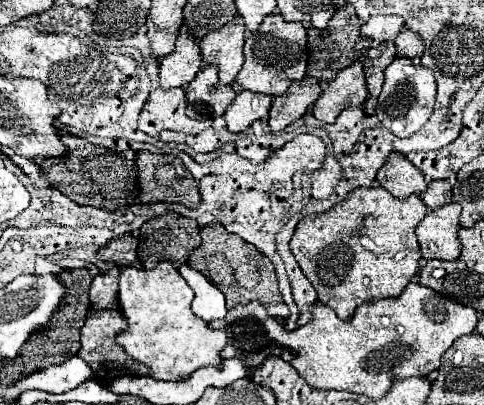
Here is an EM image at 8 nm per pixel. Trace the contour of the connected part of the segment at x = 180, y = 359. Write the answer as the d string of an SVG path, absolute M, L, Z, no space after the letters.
M160 262L154 270L120 270L120 312L128 320L128 330L116 336L116 342L138 362L152 370L158 380L184 380L194 370L220 364L220 350L226 346L222 330L210 330L208 324L190 310L194 290L170 262Z

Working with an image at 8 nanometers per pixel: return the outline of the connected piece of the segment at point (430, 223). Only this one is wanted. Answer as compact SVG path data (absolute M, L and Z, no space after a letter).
M452 202L428 212L428 216L416 226L420 250L426 260L456 260L460 256L462 244L458 240L458 222L460 204Z

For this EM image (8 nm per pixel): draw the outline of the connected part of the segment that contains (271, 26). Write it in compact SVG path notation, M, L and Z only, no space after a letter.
M278 12L266 16L258 30L250 32L244 44L244 66L236 76L236 82L250 92L268 96L280 96L294 80L302 80L306 74L306 28L282 20Z

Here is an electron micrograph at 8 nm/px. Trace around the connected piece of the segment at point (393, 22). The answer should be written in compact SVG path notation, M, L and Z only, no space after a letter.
M372 16L362 26L362 36L368 36L376 42L386 42L386 40L396 40L402 28L404 28L404 18L400 16Z

